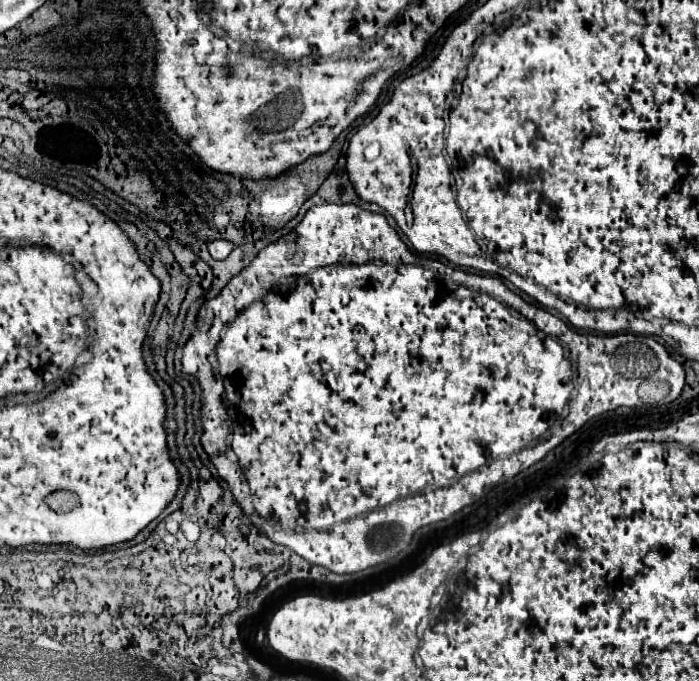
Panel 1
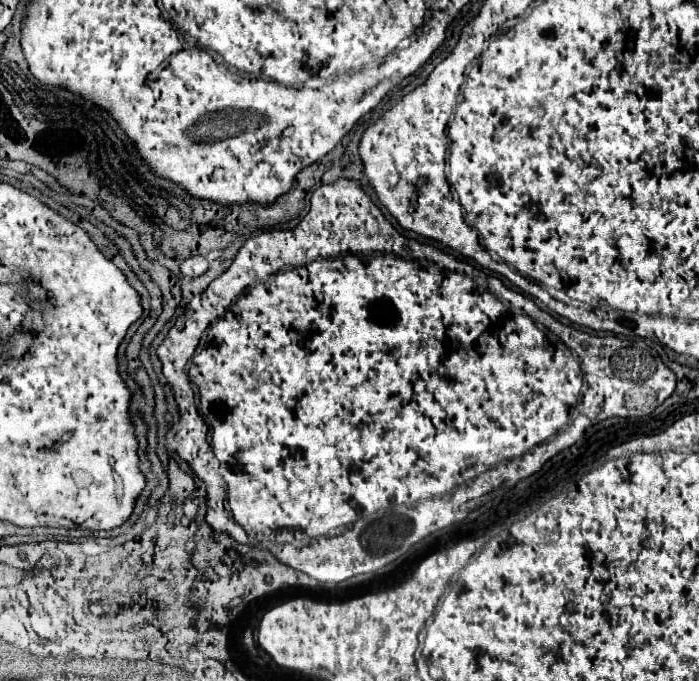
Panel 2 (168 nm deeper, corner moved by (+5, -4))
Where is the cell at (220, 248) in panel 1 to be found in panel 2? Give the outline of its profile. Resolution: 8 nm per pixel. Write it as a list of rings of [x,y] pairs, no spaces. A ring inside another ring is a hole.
[[[191,256],[191,258],[183,260],[183,264],[181,264],[181,272],[189,278],[201,276],[207,268],[209,268],[209,262],[205,256]]]

